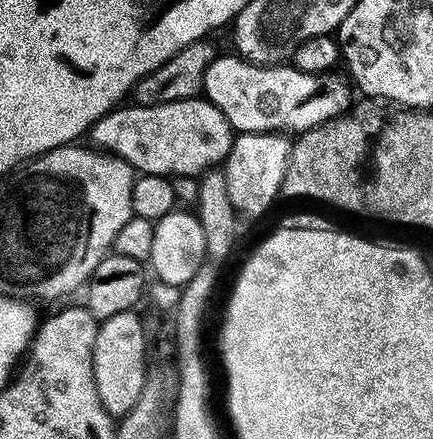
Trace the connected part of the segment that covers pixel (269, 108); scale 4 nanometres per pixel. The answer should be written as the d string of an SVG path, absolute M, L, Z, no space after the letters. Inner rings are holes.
M237 53L219 54L204 73L202 89L209 99L234 128L247 135L263 133L301 133L317 125L314 119L294 119L294 107L298 107L316 87L317 75L304 73L292 65L262 67L249 63Z

